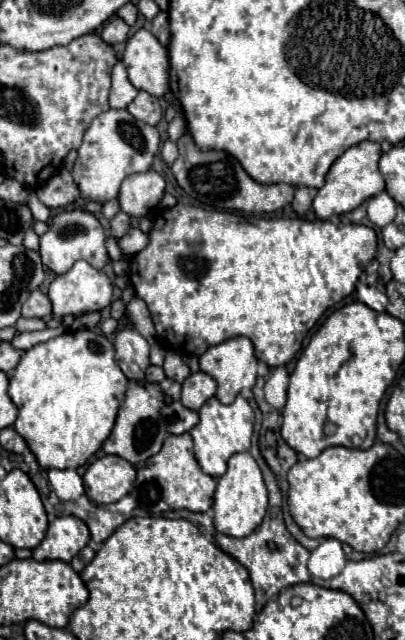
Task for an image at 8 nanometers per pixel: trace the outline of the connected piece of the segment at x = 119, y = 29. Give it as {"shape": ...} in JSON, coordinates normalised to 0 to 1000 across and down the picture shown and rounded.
{"shape":[[[281,27],[281,30],[272,30],[267,39],[257,42],[252,61],[257,61],[262,67],[272,67],[272,70],[286,70],[286,67],[311,64],[316,48],[321,48],[316,36],[306,36],[306,30],[296,30],[296,27]]]}

